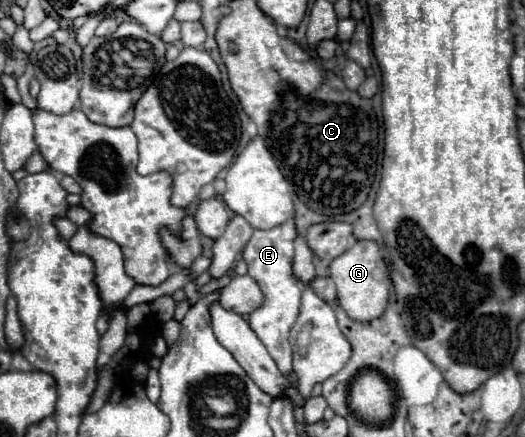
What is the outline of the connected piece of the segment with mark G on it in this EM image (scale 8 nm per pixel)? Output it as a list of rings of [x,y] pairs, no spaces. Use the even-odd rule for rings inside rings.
[[[356,241],[352,249],[344,251],[344,255],[338,255],[330,263],[330,277],[334,279],[338,289],[338,303],[348,313],[348,317],[366,323],[382,315],[388,303],[392,281],[376,241]]]

